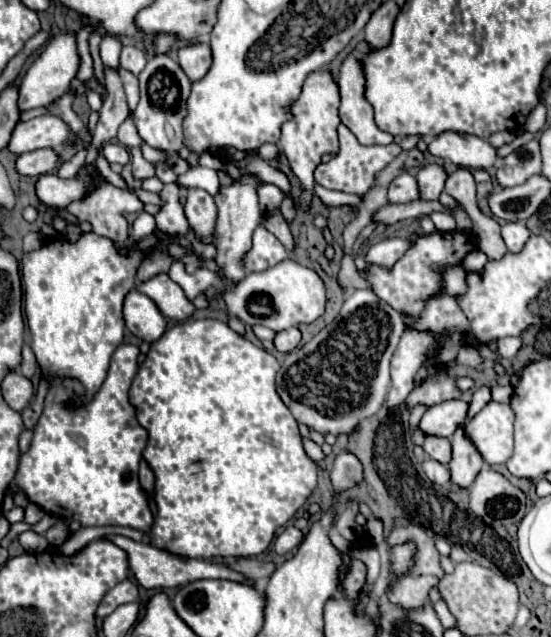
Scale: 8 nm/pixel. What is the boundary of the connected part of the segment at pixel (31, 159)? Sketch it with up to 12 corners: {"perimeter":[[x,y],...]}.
{"perimeter":[[35,149],[17,159],[21,175],[45,175],[57,169],[55,149]]}

